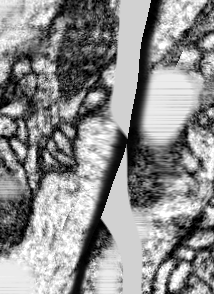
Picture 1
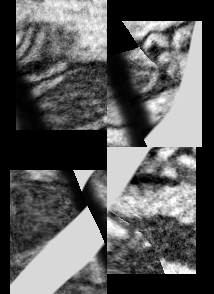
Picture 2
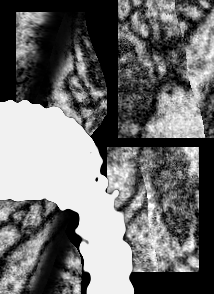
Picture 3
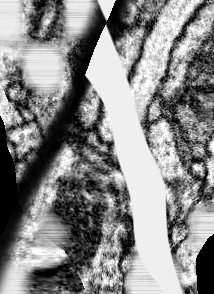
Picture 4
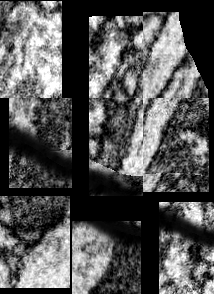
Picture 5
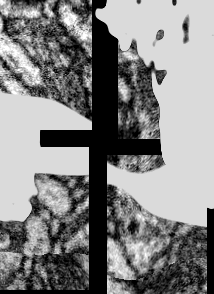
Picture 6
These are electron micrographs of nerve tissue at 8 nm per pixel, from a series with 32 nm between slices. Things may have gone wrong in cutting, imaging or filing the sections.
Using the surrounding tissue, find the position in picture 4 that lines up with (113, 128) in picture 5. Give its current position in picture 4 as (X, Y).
(123, 49)

